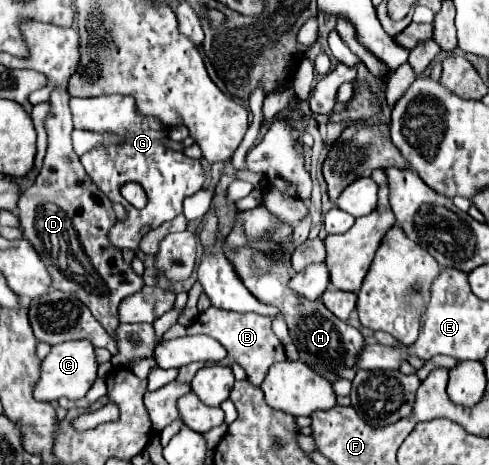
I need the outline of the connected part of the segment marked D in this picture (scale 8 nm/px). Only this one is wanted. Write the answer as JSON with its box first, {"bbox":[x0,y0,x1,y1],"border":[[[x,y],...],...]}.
{"bbox":[18,89,144,339],"border":[[[54,89],[48,103],[50,113],[46,117],[46,133],[48,133],[48,151],[42,163],[42,169],[36,177],[36,183],[26,189],[18,201],[18,217],[22,223],[22,233],[32,241],[34,249],[40,253],[44,265],[48,265],[48,271],[52,273],[52,289],[60,289],[66,293],[72,293],[78,297],[92,315],[102,323],[102,327],[116,339],[116,329],[120,325],[118,321],[118,305],[130,297],[132,293],[138,293],[144,287],[144,279],[138,277],[130,263],[122,259],[122,253],[110,243],[108,231],[116,223],[116,215],[112,209],[112,201],[100,193],[96,183],[86,175],[78,155],[72,149],[72,115],[68,107],[68,91],[66,89]]]}

